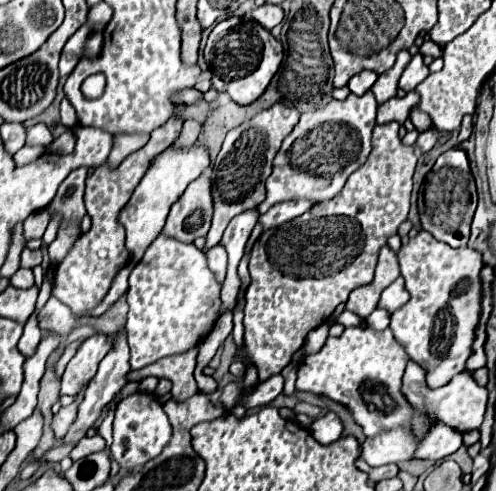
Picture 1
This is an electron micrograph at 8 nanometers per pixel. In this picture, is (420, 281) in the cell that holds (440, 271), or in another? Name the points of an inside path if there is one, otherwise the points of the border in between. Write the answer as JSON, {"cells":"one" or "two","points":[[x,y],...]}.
{"cells":"one","points":[[434,283]]}

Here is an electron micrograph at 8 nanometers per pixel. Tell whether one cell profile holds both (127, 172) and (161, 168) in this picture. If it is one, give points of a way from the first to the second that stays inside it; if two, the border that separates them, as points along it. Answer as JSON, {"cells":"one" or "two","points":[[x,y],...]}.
{"cells":"two","points":[[129,252],[125,246],[125,229],[118,223],[119,212],[126,206],[130,197],[134,194],[138,183],[148,172],[151,162],[166,149]]}

